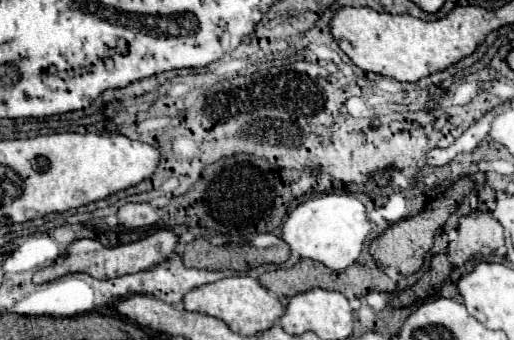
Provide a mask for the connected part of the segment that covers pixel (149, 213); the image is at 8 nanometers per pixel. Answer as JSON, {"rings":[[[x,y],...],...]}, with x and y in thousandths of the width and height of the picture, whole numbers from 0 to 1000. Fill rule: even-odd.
{"rings":[[[247,597],[232,615],[228,638],[232,638],[232,656],[247,674],[298,662],[309,650],[305,621],[290,597]]]}

